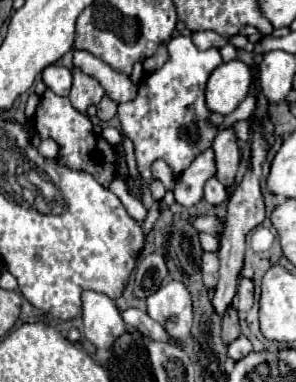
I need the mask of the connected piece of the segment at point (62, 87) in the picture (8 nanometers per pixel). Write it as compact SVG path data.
M47 66L43 70L43 82L49 90L53 90L55 94L59 96L69 96L69 90L71 90L71 72L65 68L65 66Z

